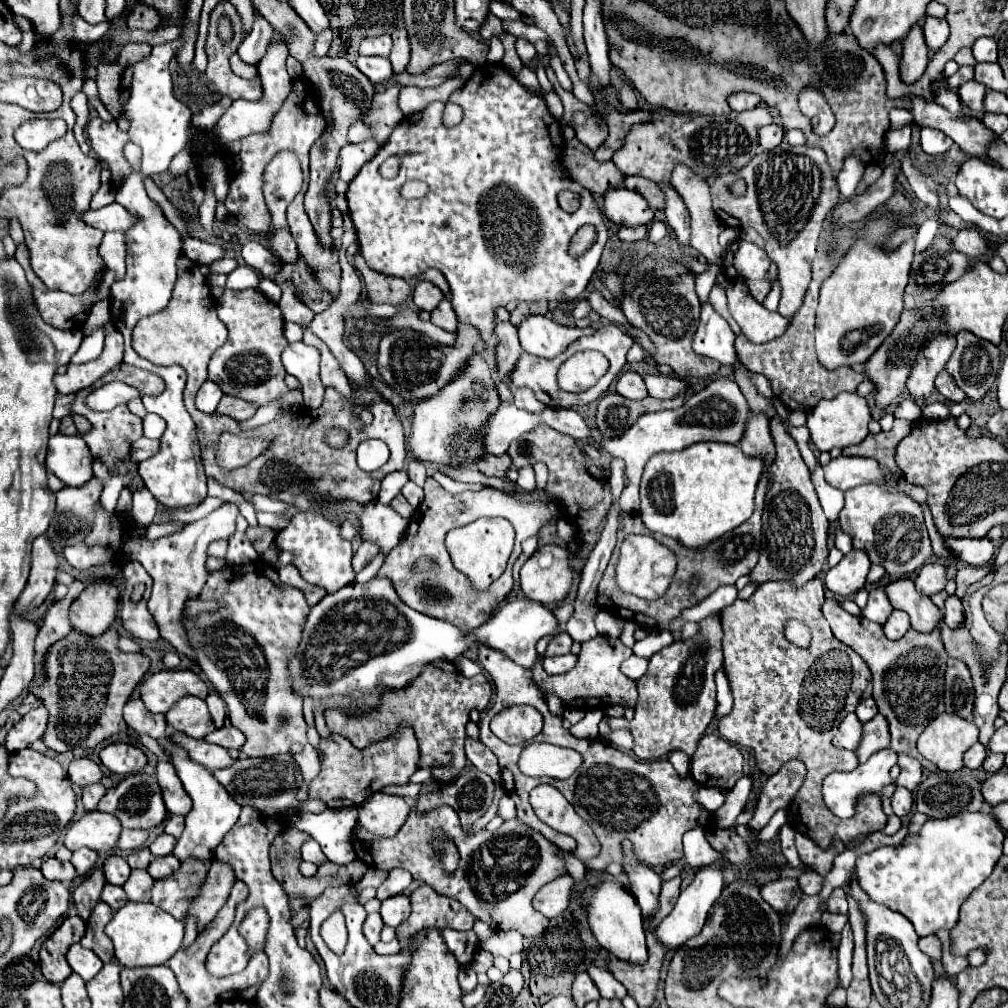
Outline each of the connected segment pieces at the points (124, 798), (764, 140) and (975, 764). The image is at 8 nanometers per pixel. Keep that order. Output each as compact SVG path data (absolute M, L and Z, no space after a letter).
M132 774L132 776L126 776L118 786L112 786L104 798L100 800L98 804L98 810L100 812L108 812L108 814L114 814L120 824L124 828L142 828L142 830L150 830L150 828L156 828L158 824L162 824L168 816L168 810L164 806L164 800L162 800L162 792L160 792L160 786L156 782L154 776L150 774Z
M770 124L770 126L762 126L760 134L758 134L758 142L762 150L772 150L774 146L778 146L784 138L784 130L778 124Z
M976 742L966 754L964 754L964 766L968 766L968 768L980 768L982 766L982 762L984 762L984 758L986 758L986 748L984 748L984 744L980 744L980 742Z

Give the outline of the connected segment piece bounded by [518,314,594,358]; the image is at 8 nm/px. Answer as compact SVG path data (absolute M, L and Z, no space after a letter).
M528 314L518 326L522 348L540 358L554 358L564 352L570 342L588 334L594 334L594 328L566 328L538 314Z

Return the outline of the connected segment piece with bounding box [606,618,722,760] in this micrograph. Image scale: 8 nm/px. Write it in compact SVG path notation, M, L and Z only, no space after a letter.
M704 618L700 632L682 642L662 648L650 658L646 674L638 680L638 704L634 720L606 716L610 728L628 728L634 736L634 754L642 760L656 760L680 750L688 756L696 752L700 738L714 720L716 684L714 674L722 668L722 626L718 618Z

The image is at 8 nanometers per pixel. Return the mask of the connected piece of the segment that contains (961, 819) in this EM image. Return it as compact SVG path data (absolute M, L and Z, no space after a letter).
M964 812L952 818L928 820L922 830L914 836L906 836L900 846L884 846L870 854L864 854L856 860L856 874L860 886L868 892L868 896L888 908L904 914L916 928L918 936L930 936L938 930L950 930L958 922L960 906L968 900L968 896L990 876L996 862L1002 856L1004 832L996 826L992 814L986 812Z

